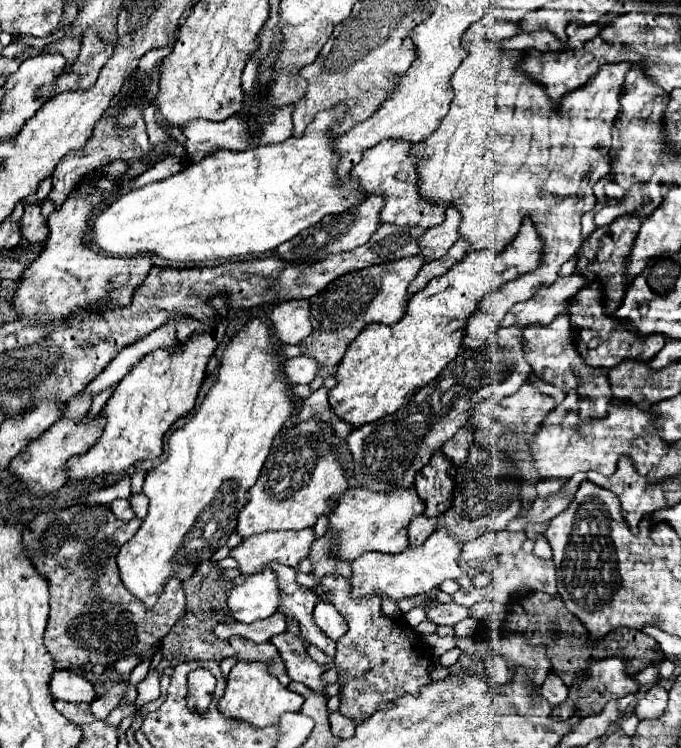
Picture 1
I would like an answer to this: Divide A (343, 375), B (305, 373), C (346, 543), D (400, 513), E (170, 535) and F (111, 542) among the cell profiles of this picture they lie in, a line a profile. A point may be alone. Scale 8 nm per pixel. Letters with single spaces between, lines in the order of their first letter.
A
B
C D
E
F

